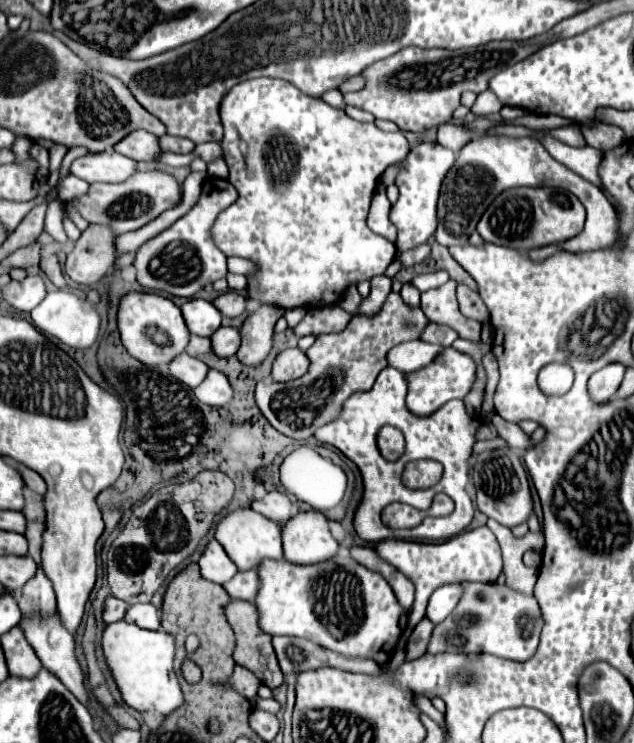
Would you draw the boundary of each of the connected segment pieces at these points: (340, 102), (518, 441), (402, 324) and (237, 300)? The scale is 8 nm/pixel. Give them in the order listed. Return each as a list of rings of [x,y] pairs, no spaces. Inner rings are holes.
[[[330,90],[330,92],[326,92],[326,94],[322,96],[322,100],[324,100],[326,104],[334,106],[334,108],[344,108],[344,106],[346,106],[346,104],[344,104],[344,96],[342,96],[340,90]]]
[[[498,414],[492,416],[492,424],[494,424],[494,428],[498,430],[498,436],[504,438],[512,448],[528,450],[528,448],[534,448],[534,446],[536,446],[536,444],[532,442],[532,438],[530,438],[518,424],[506,422],[506,420],[500,418]]]
[[[390,292],[386,302],[376,314],[358,314],[350,320],[348,328],[338,334],[320,334],[308,348],[310,368],[304,376],[284,384],[256,384],[256,404],[264,418],[284,436],[306,440],[316,428],[336,420],[348,396],[358,390],[370,390],[378,372],[388,366],[386,354],[402,342],[420,340],[430,320],[420,308],[410,308],[396,292]]]
[[[230,290],[226,294],[220,294],[216,300],[214,300],[214,306],[220,310],[222,316],[226,318],[238,318],[246,312],[246,298],[240,296],[238,292]]]

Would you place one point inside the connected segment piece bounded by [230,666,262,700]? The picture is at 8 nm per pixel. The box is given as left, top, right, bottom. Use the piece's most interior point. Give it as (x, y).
(246, 683)

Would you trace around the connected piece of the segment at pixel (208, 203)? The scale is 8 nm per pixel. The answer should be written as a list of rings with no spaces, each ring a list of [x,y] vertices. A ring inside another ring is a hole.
[[[208,178],[204,182],[200,200],[196,206],[184,214],[180,220],[176,220],[170,228],[160,232],[156,238],[148,240],[140,246],[140,250],[134,256],[134,268],[138,284],[152,292],[166,292],[172,296],[192,298],[198,290],[202,290],[206,284],[212,284],[220,278],[226,278],[226,256],[212,244],[210,228],[216,220],[216,216],[228,208],[238,198],[236,188],[228,180],[220,178]]]

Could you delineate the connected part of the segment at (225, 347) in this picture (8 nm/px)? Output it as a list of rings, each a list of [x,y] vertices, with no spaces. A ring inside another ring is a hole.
[[[220,326],[210,340],[212,340],[212,352],[220,358],[228,358],[238,352],[242,336],[240,330],[234,326]]]

